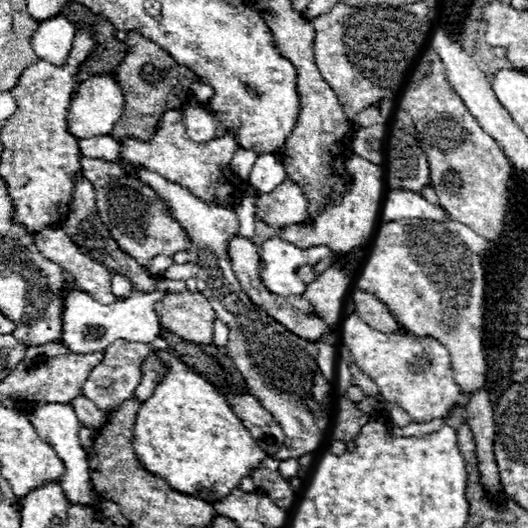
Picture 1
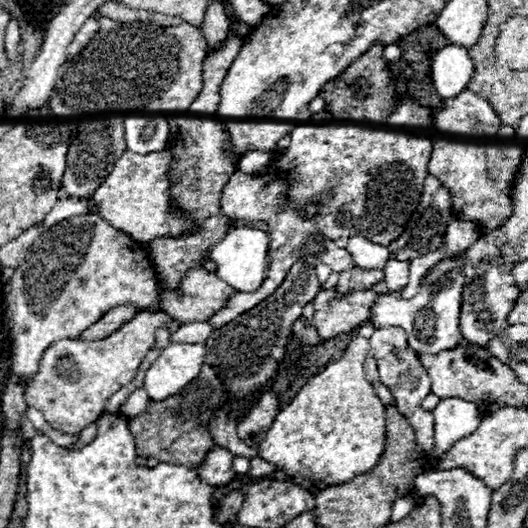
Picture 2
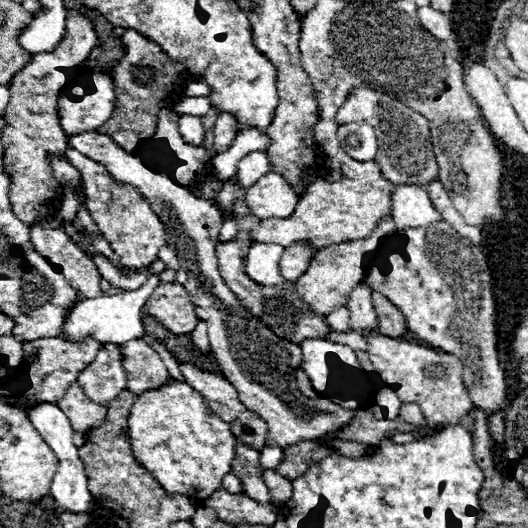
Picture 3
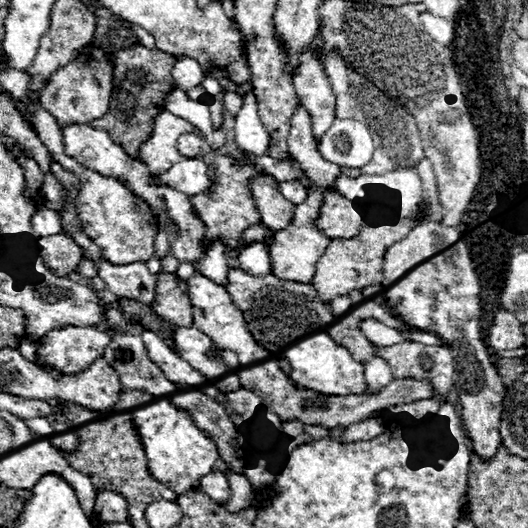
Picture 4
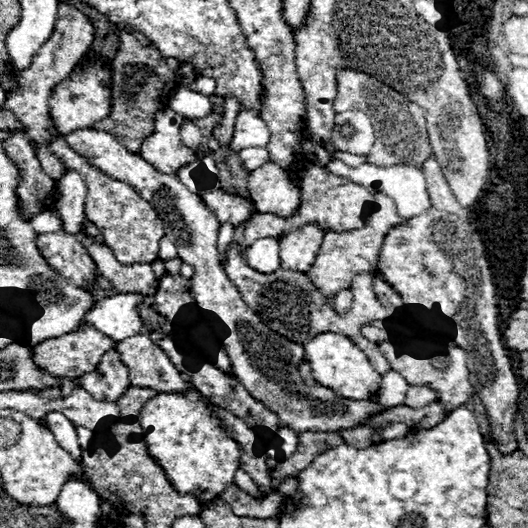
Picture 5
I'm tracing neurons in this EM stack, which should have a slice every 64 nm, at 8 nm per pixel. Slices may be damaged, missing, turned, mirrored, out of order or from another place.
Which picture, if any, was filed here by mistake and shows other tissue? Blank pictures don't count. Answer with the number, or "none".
none

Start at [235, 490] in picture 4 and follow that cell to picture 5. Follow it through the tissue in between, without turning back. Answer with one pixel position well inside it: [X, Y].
[242, 479]

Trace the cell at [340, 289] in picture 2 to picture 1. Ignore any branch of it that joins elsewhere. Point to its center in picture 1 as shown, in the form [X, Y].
[89, 232]

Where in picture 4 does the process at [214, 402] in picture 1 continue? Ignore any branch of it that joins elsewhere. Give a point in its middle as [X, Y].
[178, 452]

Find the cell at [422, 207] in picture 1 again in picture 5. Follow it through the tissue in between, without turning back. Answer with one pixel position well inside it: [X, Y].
[406, 185]

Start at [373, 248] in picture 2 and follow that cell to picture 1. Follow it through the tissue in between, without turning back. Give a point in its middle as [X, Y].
[157, 269]

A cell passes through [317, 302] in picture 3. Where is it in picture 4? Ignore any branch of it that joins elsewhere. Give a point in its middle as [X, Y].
[347, 266]

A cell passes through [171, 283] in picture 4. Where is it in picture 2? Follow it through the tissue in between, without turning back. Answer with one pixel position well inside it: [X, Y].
[332, 317]

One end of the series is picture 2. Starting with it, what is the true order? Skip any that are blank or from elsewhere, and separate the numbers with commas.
2, 1, 3, 5, 4

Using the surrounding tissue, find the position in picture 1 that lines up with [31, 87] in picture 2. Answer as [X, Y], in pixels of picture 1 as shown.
[460, 61]

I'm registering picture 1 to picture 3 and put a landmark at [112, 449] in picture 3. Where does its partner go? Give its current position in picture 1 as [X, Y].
[119, 451]

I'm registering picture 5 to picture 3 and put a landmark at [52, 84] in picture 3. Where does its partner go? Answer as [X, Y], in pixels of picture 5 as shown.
[47, 85]

